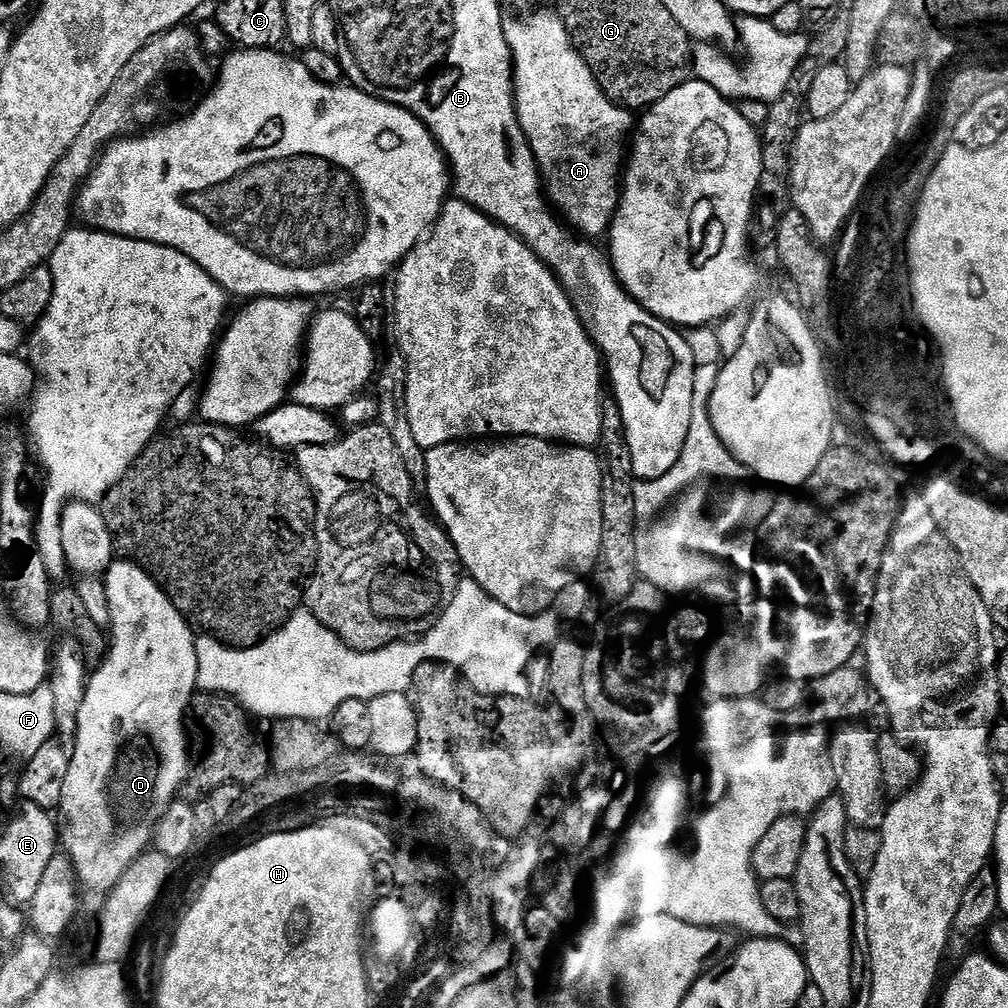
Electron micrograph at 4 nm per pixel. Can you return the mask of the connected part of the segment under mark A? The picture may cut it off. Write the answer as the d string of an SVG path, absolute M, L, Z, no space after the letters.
M537 16L536 20L528 20L528 24L516 24L516 28L508 28L506 42L512 44L516 123L523 130L524 137L532 148L532 154L546 181L551 203L558 212L560 207L559 215L569 225L572 223L577 228L577 233L607 233L612 223L612 213L618 207L618 181L622 176L620 147L624 144L624 133L632 128L628 117L616 112L617 108L612 108L612 105L600 96L600 92L596 91L596 85L589 79L583 64L580 64L580 60L577 60L568 48L564 31L561 31L559 24L551 23L550 18L542 19Z

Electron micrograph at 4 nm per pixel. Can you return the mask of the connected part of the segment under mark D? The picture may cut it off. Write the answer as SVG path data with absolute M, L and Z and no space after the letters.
M123 558L117 559L108 565L106 575L103 577L106 588L106 596L109 598L110 610L110 647L107 649L106 658L99 661L100 668L94 671L88 678L88 689L84 691L82 698L82 710L78 710L78 718L76 719L76 730L73 743L70 748L72 761L68 767L66 774L66 786L62 790L62 798L58 805L58 836L62 841L62 848L73 864L73 870L76 872L76 878L79 887L88 896L97 896L103 898L112 891L113 886L119 882L125 870L136 861L137 858L143 856L150 844L150 828L144 823L148 820L148 815L161 806L167 806L177 799L178 793L183 789L190 771L190 763L188 764L188 736L184 733L184 712L189 711L193 693L197 691L198 685L198 664L196 654L196 640L194 639L193 629L180 611L172 605L172 599L168 597L160 585L143 572L137 564L133 564Z

